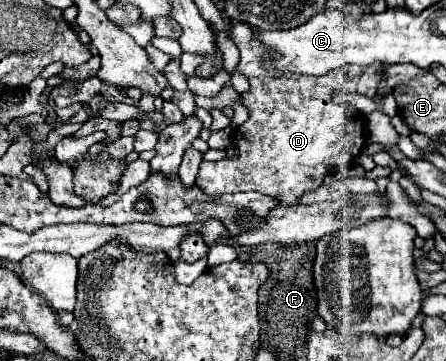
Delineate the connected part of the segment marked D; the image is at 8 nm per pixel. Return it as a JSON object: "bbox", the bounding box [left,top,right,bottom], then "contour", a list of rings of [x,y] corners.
{"bbox":[195,22,381,208],"contour":[[[231,22],[231,34],[233,42],[237,44],[241,52],[239,70],[247,76],[251,90],[241,94],[245,106],[249,108],[249,118],[245,124],[233,130],[233,144],[239,154],[219,160],[219,162],[201,162],[197,182],[195,186],[201,188],[201,192],[209,198],[221,198],[223,194],[231,192],[247,192],[255,190],[261,194],[267,194],[277,200],[281,208],[295,206],[299,198],[323,184],[323,178],[335,171],[335,164],[341,162],[354,162],[362,147],[365,146],[365,128],[363,118],[357,118],[357,112],[347,108],[345,104],[335,104],[333,94],[337,94],[339,88],[355,88],[351,82],[361,82],[359,90],[365,90],[363,82],[373,82],[373,90],[379,86],[379,70],[381,66],[341,66],[329,74],[323,76],[305,76],[305,74],[283,74],[283,76],[269,76],[269,72],[263,68],[263,58],[267,56],[267,48],[257,42],[251,34],[251,26],[245,22]]]}

